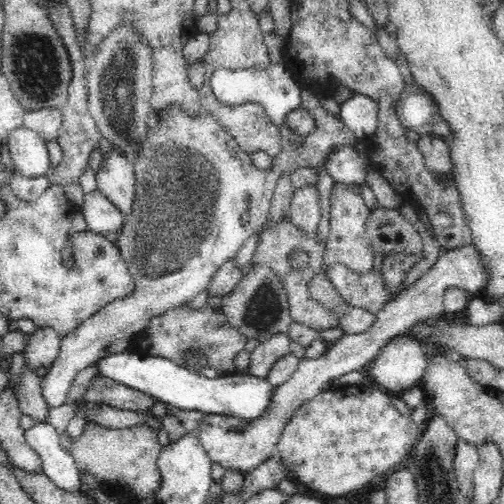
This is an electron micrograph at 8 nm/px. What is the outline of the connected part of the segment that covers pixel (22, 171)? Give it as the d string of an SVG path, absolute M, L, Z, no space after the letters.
M18 128L8 138L8 150L16 164L16 174L24 178L46 178L52 172L48 142L30 128Z

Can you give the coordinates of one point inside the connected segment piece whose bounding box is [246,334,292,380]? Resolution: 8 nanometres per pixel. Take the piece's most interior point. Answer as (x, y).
(262, 359)

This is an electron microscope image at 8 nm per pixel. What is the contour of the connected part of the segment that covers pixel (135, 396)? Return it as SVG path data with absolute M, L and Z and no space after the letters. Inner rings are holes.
M94 378L84 398L90 404L108 404L112 408L130 410L138 414L148 414L156 406L156 400L152 396L130 390L120 382L106 380L106 378Z

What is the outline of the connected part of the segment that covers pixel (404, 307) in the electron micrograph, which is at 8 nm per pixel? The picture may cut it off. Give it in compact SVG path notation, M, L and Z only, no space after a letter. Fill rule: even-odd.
M474 244L446 252L436 260L436 264L422 278L418 278L416 284L400 292L394 302L386 302L386 306L376 314L376 322L368 330L364 330L362 334L344 334L318 360L310 360L310 362L302 360L296 374L274 390L272 408L262 418L254 418L254 422L244 422L244 418L232 418L226 414L206 416L198 428L200 430L198 440L206 450L206 454L210 456L210 462L226 470L248 474L258 466L262 466L266 460L272 460L274 456L278 456L276 448L282 440L282 434L288 422L294 418L294 412L302 408L302 404L306 404L308 400L314 400L318 394L324 394L332 386L332 382L340 380L342 376L354 370L366 370L366 366L370 366L372 360L378 358L380 350L388 342L408 332L408 328L412 328L414 324L422 320L430 320L432 316L442 316L444 296L448 288L462 288L470 292L470 296L476 296L484 290L486 282L488 282L488 272Z

